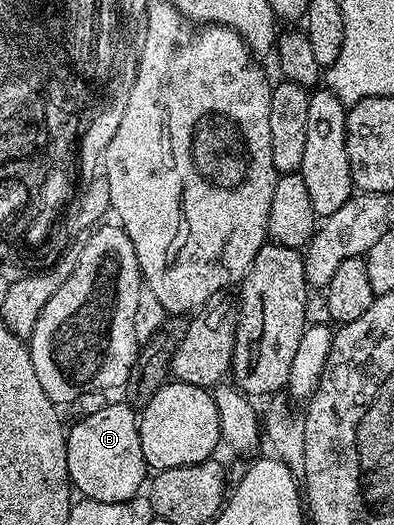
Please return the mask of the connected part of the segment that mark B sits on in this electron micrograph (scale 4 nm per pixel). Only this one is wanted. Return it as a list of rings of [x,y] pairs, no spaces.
[[[110,400],[103,411],[78,417],[68,426],[67,471],[72,488],[82,498],[99,503],[123,503],[138,496],[146,484],[147,466],[143,459],[143,443],[139,443],[138,410],[130,402]]]

